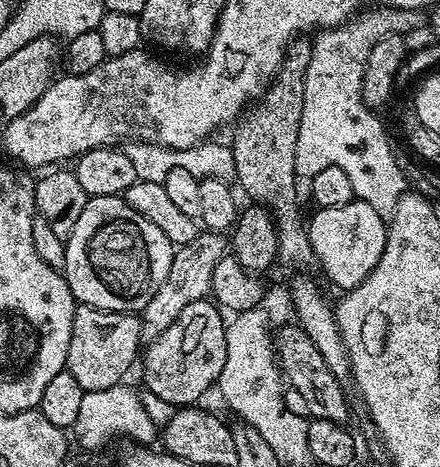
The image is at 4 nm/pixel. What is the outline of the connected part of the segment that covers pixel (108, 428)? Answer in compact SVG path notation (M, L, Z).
M125 382L112 385L112 389L96 389L84 391L80 397L80 410L76 413L76 421L72 428L72 439L86 451L94 451L102 446L113 435L123 435L126 439L135 439L138 445L150 445L159 438L160 427L148 417L148 409L144 409L141 394L126 387Z

